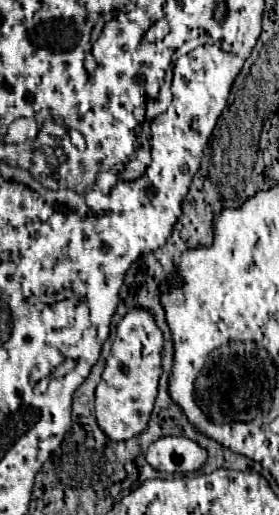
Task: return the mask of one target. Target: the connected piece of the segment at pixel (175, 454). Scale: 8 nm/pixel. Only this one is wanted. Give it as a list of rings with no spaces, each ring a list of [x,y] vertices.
[[[167,436],[149,444],[145,460],[161,472],[193,472],[205,464],[207,452],[189,438]]]

